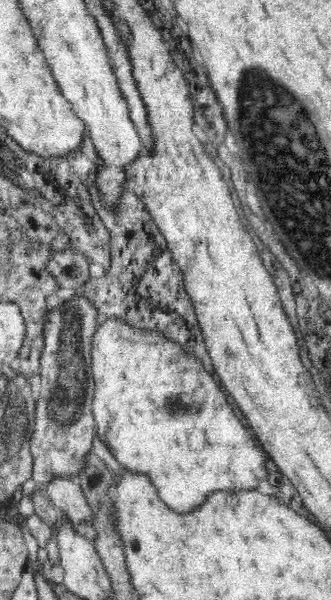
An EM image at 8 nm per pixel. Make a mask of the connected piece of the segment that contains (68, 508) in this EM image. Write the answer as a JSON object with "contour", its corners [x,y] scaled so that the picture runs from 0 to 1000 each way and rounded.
{"contour":[[[160,800],[130,817],[172,850],[196,855],[221,873],[281,867],[281,852],[251,825],[242,808],[221,800]]]}

